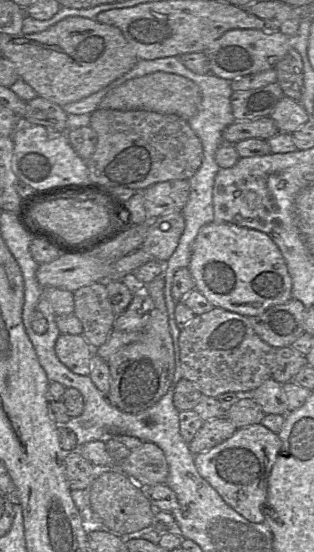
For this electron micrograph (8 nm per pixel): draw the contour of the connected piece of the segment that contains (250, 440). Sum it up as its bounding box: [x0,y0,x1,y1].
[194,423,282,523]

